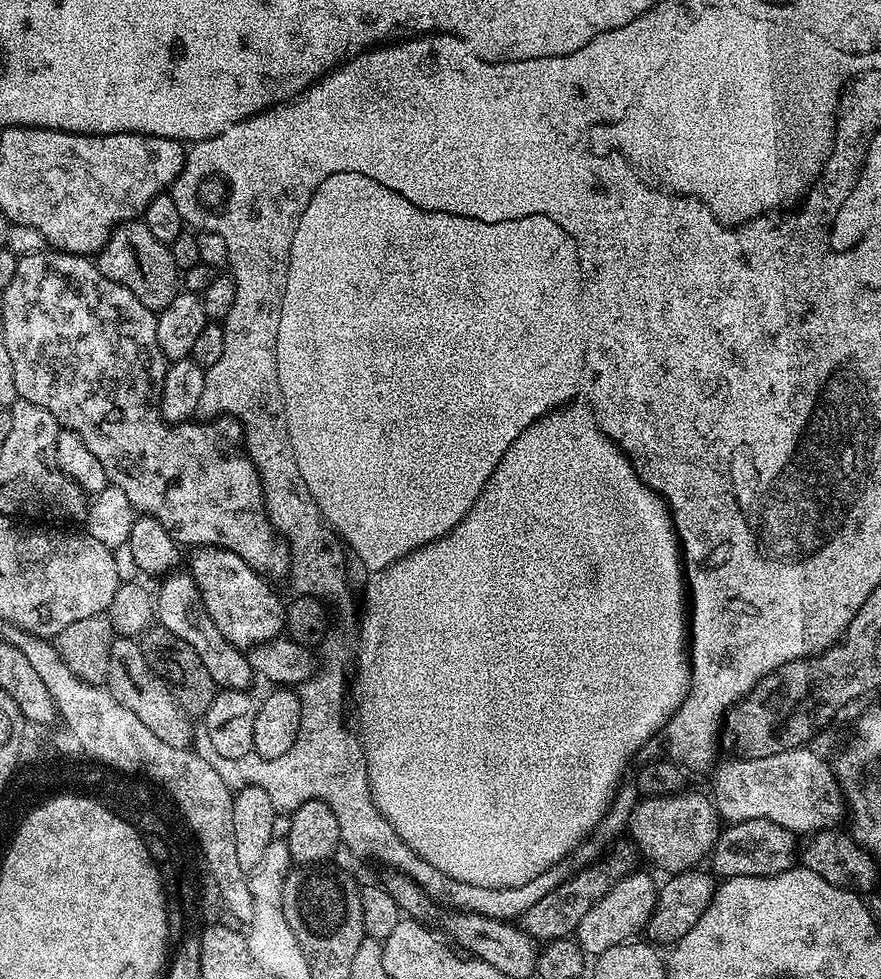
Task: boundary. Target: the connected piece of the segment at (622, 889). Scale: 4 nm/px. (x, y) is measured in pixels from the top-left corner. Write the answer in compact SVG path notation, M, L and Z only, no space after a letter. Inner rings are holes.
M643 870L631 872L620 879L582 918L576 928L574 939L580 949L589 957L597 958L612 946L631 941L637 934L643 933L648 925L650 914L656 905L657 881L652 881Z

